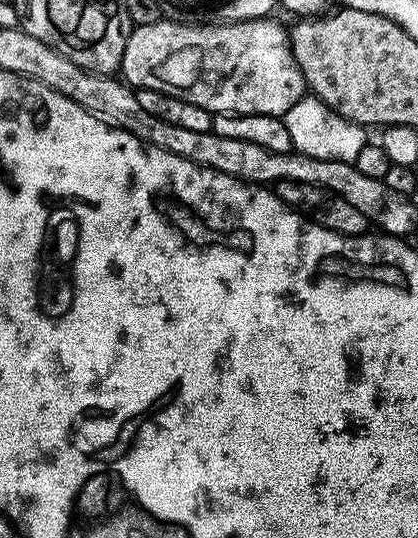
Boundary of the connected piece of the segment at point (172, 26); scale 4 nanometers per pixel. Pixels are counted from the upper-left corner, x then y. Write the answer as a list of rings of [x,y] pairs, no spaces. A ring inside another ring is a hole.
[[[274,17],[265,19],[249,19],[247,23],[232,23],[229,25],[221,25],[222,27],[210,27],[214,25],[195,25],[192,23],[176,23],[173,21],[159,21],[152,25],[144,25],[143,27],[135,26],[130,32],[130,36],[126,39],[124,51],[122,53],[122,63],[120,66],[120,75],[123,80],[131,88],[134,89],[152,89],[160,93],[168,93],[172,97],[180,97],[184,101],[188,101],[192,105],[200,105],[200,109],[211,113],[225,113],[227,115],[277,115],[285,116],[288,109],[292,109],[292,105],[296,105],[296,101],[304,98],[304,82],[301,69],[294,60],[293,53],[290,51],[290,40],[288,38],[287,28],[282,28],[280,24],[274,20]]]

